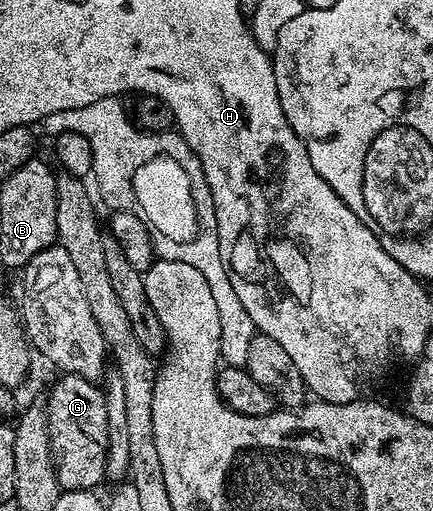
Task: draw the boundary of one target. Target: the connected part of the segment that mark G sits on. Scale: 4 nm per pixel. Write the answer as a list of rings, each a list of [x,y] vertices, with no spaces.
[[[66,373],[53,385],[47,400],[47,412],[49,415],[49,449],[53,452],[53,468],[57,471],[57,482],[61,484],[62,490],[96,490],[100,481],[106,480],[105,456],[107,455],[107,407],[105,406],[105,394],[94,382],[83,379],[77,373]]]

